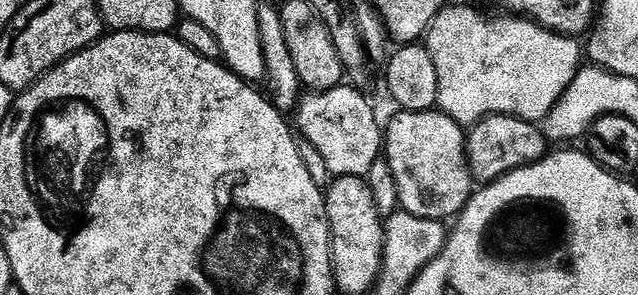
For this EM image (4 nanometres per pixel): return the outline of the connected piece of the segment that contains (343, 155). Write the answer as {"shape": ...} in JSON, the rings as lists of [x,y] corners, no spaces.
{"shape":[[[340,86],[328,92],[308,95],[297,109],[298,131],[301,136],[303,131],[302,139],[307,139],[315,147],[316,154],[323,159],[332,177],[366,178],[369,170],[373,170],[373,162],[381,159],[385,148],[385,132],[370,102],[357,89],[347,87]]]}

